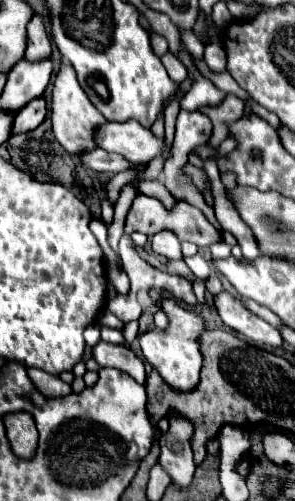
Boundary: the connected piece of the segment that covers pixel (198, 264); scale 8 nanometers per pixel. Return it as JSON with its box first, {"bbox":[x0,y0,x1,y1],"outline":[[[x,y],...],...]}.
{"bbox":[185,254,211,280],"outline":[[[197,254],[197,256],[193,256],[193,258],[185,258],[185,264],[191,268],[191,272],[197,276],[197,278],[201,278],[201,280],[205,280],[205,278],[209,278],[209,274],[211,274],[211,268],[209,268],[209,264]]]}

